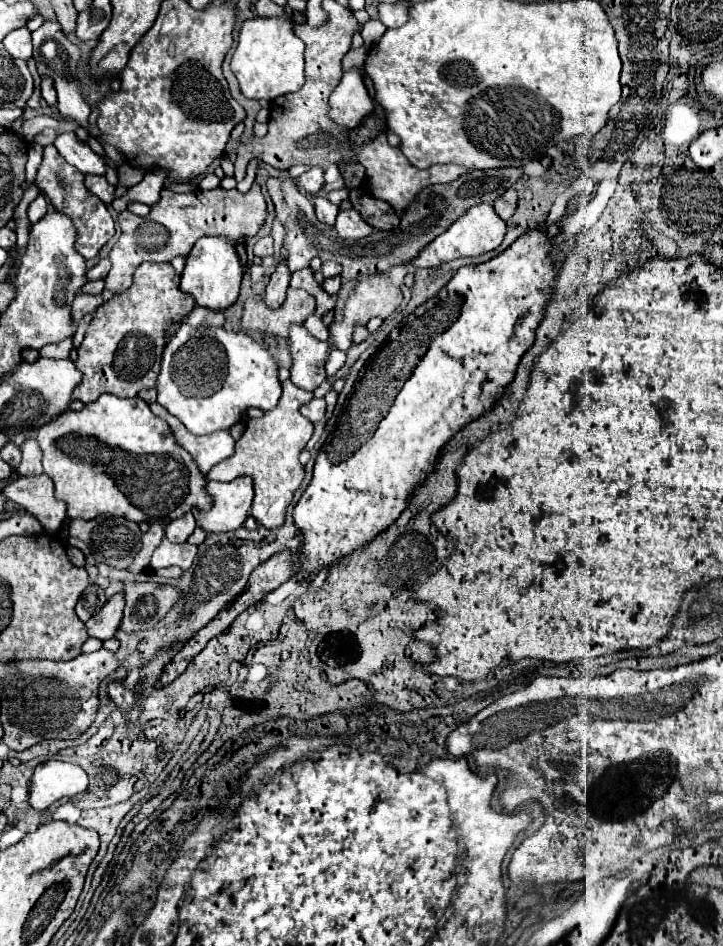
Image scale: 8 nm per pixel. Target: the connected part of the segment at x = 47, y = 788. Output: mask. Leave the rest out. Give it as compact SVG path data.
M45 761L37 765L29 783L29 805L45 811L61 797L73 797L87 789L87 773L73 763Z

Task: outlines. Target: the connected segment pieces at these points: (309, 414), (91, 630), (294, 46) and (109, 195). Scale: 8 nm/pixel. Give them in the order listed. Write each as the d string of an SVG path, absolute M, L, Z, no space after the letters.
M311 399L307 405L301 407L301 413L309 421L321 421L325 417L325 399Z
M123 591L109 597L109 601L103 605L103 609L85 623L89 637L97 637L101 641L111 639L119 627L121 617L123 617L123 607L125 607L125 593Z
M285 7L285 17L253 17L247 19L241 25L239 31L239 45L233 53L233 61L231 61L231 69L239 81L241 93L247 99L265 99L265 101L273 101L279 95L291 93L291 91L299 91L301 85L305 83L305 75L303 75L303 41L293 33L293 23L291 17L293 11L289 7Z
M87 177L85 185L87 185L87 189L89 189L93 195L97 195L97 197L99 197L103 203L107 203L107 205L109 205L109 203L113 201L113 197L115 197L115 187L111 187L105 177Z

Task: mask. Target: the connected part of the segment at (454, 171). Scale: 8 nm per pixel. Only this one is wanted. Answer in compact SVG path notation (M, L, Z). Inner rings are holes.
M381 131L373 141L355 149L355 157L365 167L365 187L369 189L371 197L387 201L397 213L403 213L411 205L411 201L417 199L421 189L425 189L429 185L435 185L435 183L455 181L459 175L469 171L461 165L431 165L429 169L415 169L405 159L401 149L395 149L387 143L387 131Z

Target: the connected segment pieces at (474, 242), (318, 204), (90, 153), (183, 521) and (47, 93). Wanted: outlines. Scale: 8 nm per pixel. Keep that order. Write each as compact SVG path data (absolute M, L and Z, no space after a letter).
M475 205L475 209L469 209L463 217L459 217L459 221L455 221L447 229L447 233L441 233L415 259L411 259L409 265L427 269L427 267L439 267L457 257L481 255L481 253L487 253L487 251L499 247L503 237L505 237L505 221L493 211L493 207L491 205Z
M315 197L313 205L315 205L317 219L319 219L321 223L327 223L327 225L333 225L333 223L335 223L335 217L337 217L337 213L339 213L339 207L337 207L337 205L333 205L333 203L331 203L329 199L325 199L325 197Z
M75 131L61 133L55 139L53 145L65 157L65 161L71 163L73 167L77 167L81 173L85 173L85 175L105 175L105 171L107 171L105 161L87 143L83 143L75 135Z
M187 513L185 517L167 523L167 527L165 527L165 537L167 537L171 543L185 543L187 537L195 531L195 527L197 527L197 525L195 525L193 515Z
M41 75L41 95L49 105L57 103L57 91L55 91L53 79L49 75Z

